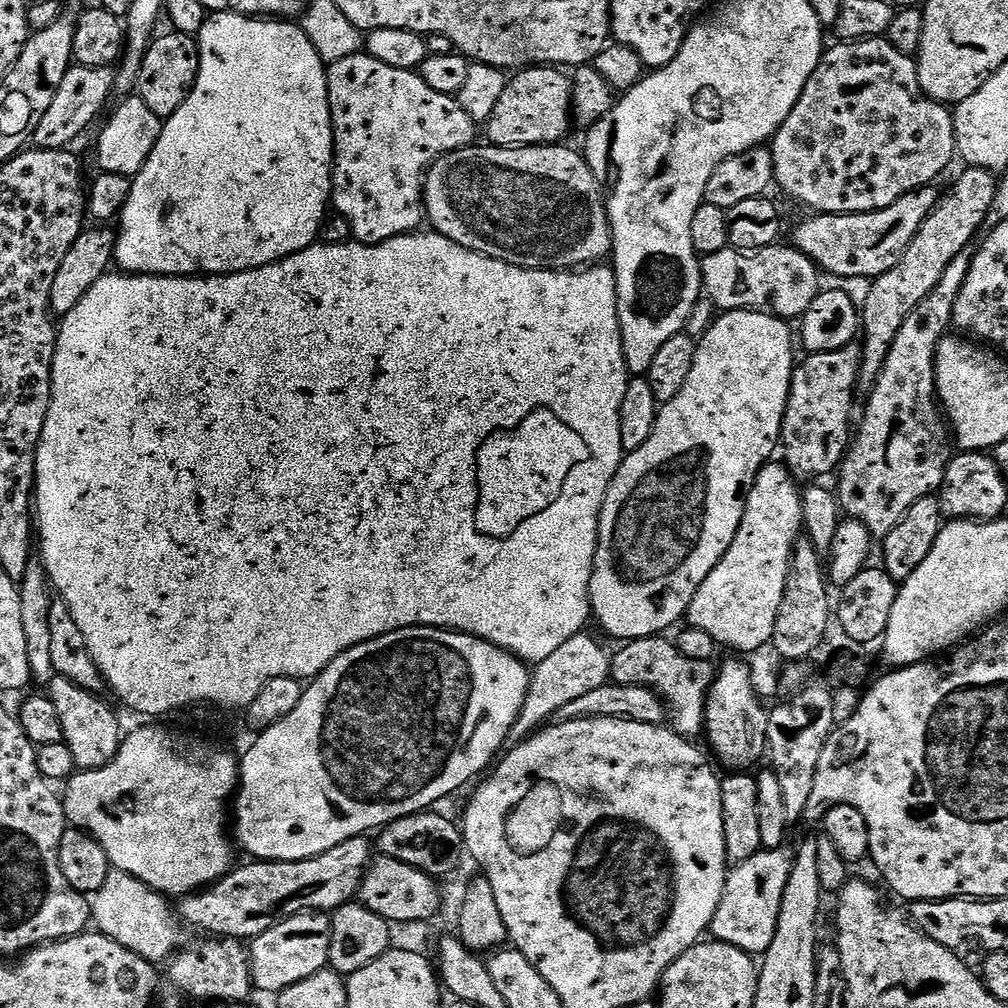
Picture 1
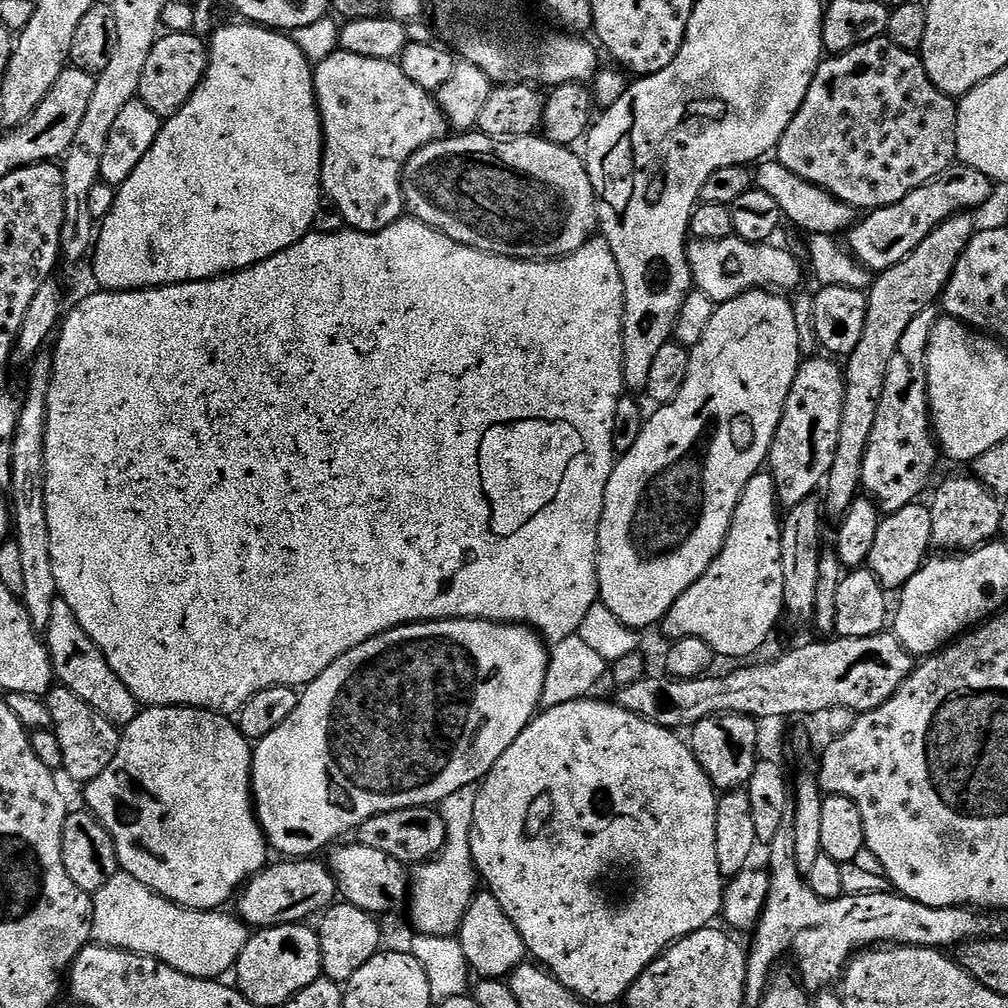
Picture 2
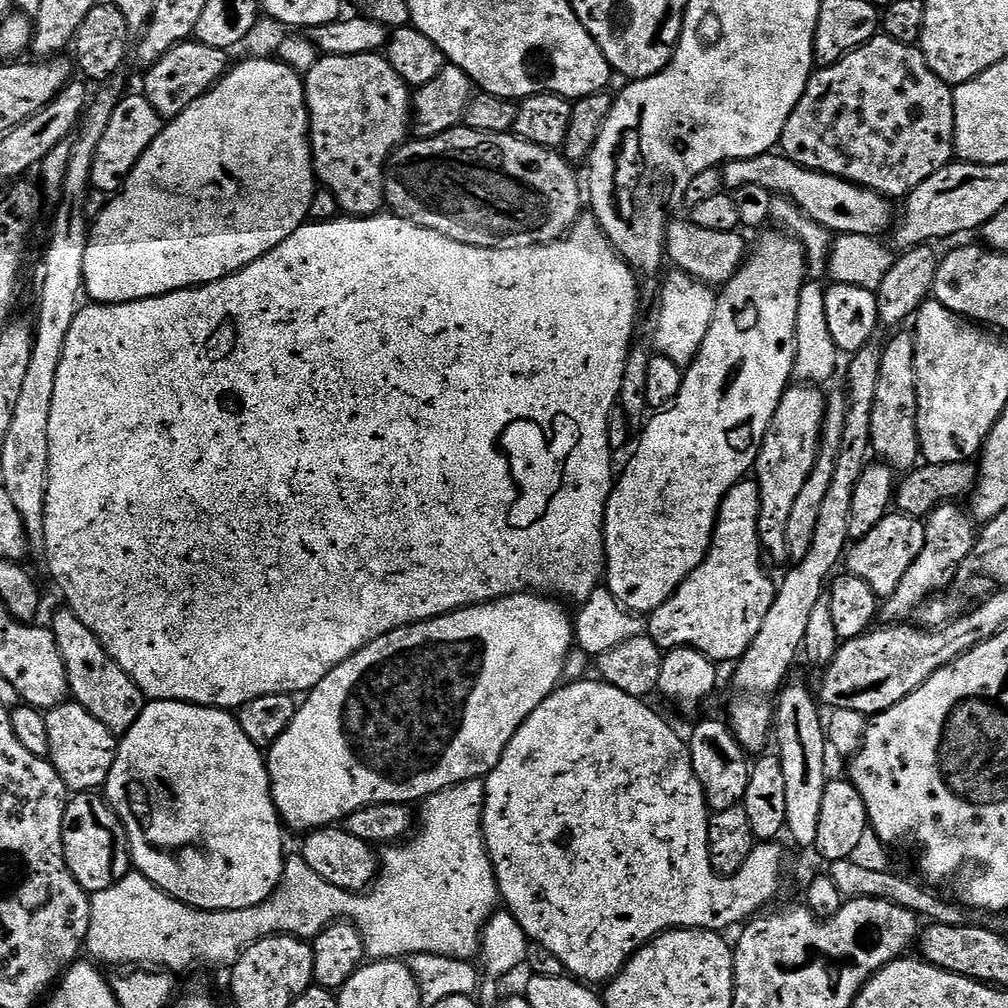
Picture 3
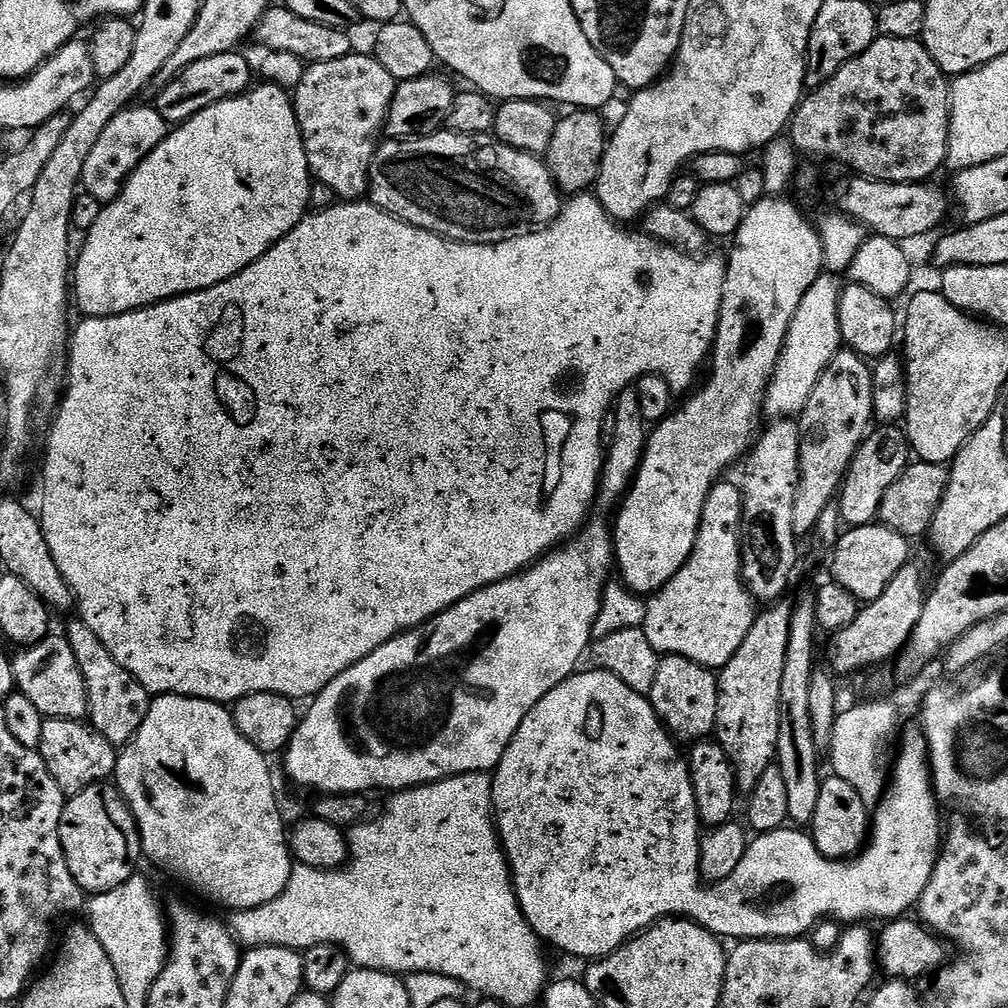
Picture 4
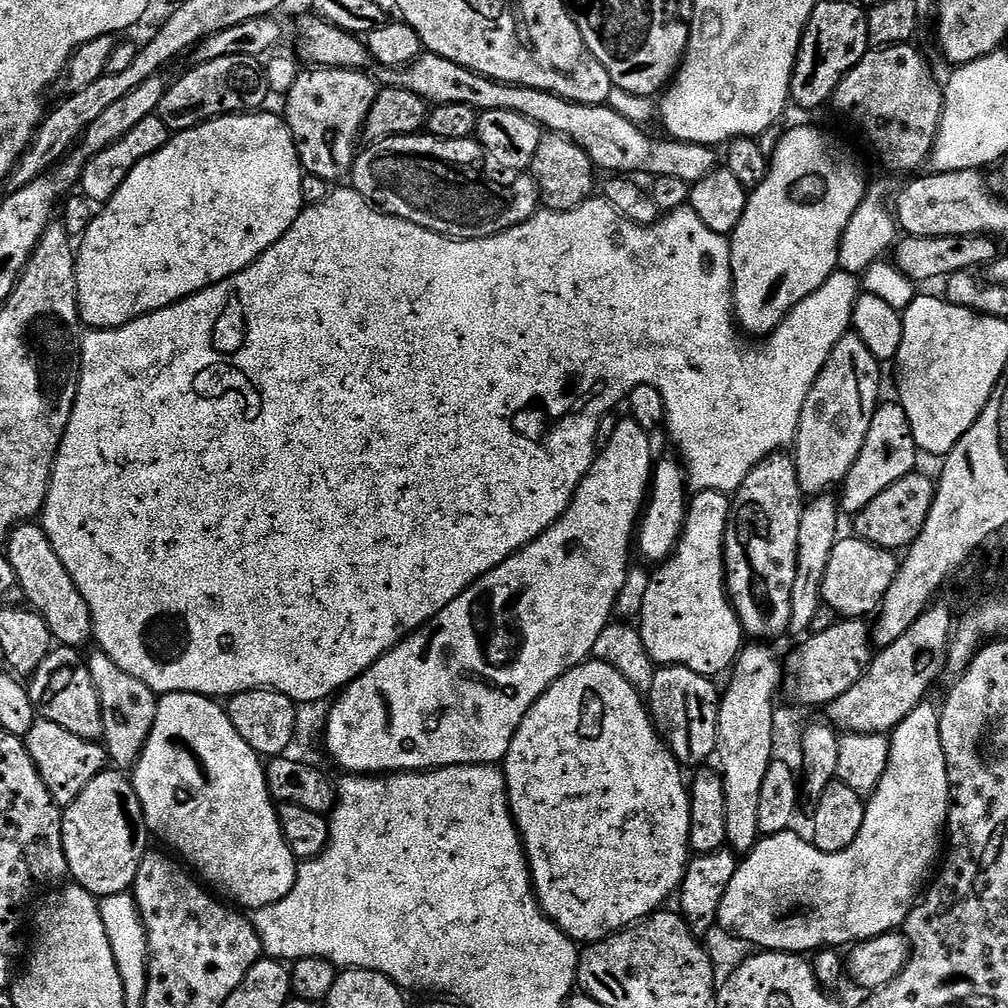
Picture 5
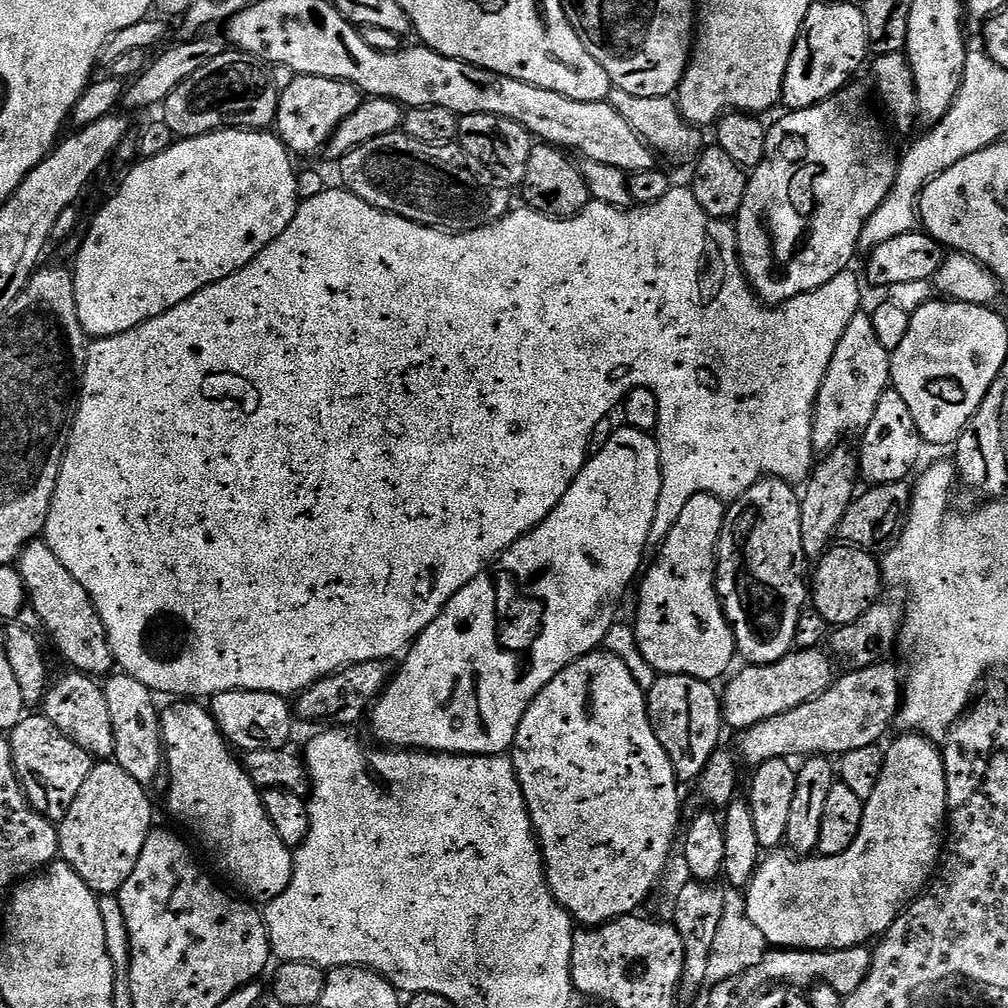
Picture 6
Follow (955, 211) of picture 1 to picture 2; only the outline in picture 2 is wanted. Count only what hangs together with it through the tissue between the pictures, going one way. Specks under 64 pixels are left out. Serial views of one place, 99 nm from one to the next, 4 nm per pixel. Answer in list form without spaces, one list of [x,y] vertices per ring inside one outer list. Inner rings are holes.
[[[951,216],[940,223],[929,236],[922,238],[918,246],[902,262],[890,266],[873,279],[866,295],[866,326],[862,339],[846,358],[844,369],[844,397],[842,398],[842,423],[838,430],[838,447],[834,462],[822,488],[822,508],[829,517],[839,518],[850,510],[862,492],[862,462],[866,462],[866,446],[870,446],[870,434],[878,418],[878,406],[882,402],[882,390],[886,390],[886,374],[890,370],[890,358],[898,350],[898,342],[906,326],[922,314],[922,310],[933,307],[941,299],[958,258],[977,233],[972,216]]]

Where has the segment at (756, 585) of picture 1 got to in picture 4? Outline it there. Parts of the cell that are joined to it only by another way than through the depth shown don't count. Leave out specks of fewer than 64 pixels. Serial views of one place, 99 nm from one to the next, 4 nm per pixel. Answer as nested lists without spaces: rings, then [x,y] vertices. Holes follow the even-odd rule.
[[[717,482],[702,506],[702,522],[690,558],[658,591],[647,597],[642,629],[654,650],[664,656],[690,658],[703,668],[719,670],[738,654],[750,626],[758,615],[757,605],[740,575],[740,519],[744,494],[739,483]]]

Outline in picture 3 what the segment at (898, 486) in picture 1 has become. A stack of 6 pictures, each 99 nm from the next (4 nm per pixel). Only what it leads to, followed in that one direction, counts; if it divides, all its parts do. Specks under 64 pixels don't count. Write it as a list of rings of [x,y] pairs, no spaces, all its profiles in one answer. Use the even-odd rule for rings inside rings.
[[[897,331],[893,335],[897,336],[888,345],[886,343],[883,345],[882,370],[878,374],[878,394],[874,402],[874,414],[870,418],[875,455],[900,474],[911,472],[921,459],[920,439],[916,425],[918,418],[916,367],[914,366],[916,337],[911,331],[904,331]]]

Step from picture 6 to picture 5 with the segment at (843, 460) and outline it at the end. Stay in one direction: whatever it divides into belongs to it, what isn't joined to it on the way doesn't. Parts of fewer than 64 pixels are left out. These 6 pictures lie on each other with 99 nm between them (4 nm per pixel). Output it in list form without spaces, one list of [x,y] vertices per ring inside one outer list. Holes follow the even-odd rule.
[[[835,495],[811,497],[804,505],[804,512],[798,522],[798,562],[794,574],[794,587],[790,593],[790,622],[788,632],[791,635],[804,638],[812,632],[814,614],[824,604],[822,598],[822,582],[826,578],[826,566],[830,566],[830,554],[834,550],[836,541],[841,535],[840,516],[842,508]]]

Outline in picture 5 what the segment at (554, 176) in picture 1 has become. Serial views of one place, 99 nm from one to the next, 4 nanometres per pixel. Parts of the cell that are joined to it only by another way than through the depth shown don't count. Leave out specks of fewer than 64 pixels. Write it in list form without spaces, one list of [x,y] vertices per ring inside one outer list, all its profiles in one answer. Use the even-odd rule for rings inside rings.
[[[417,134],[395,136],[382,142],[374,142],[361,147],[356,154],[350,173],[350,187],[374,208],[379,208],[387,216],[397,216],[406,222],[414,222],[431,232],[449,236],[451,240],[477,240],[490,238],[499,232],[510,230],[536,215],[541,207],[540,191],[531,175],[515,177],[512,188],[491,188],[480,177],[480,167],[486,164],[486,157],[480,141],[439,140],[437,136]]]

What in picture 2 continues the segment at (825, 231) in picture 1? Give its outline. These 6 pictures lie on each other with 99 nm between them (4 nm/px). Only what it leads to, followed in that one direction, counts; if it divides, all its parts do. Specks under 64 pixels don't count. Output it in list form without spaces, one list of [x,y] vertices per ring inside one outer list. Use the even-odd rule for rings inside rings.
[[[962,163],[945,170],[940,176],[935,176],[929,184],[918,186],[902,202],[894,202],[885,208],[874,208],[868,216],[852,225],[847,233],[846,248],[855,257],[857,263],[864,265],[869,272],[879,274],[890,266],[902,262],[940,223],[949,220],[951,216],[971,213],[978,209],[988,198],[994,187],[994,182],[973,168],[967,168]]]

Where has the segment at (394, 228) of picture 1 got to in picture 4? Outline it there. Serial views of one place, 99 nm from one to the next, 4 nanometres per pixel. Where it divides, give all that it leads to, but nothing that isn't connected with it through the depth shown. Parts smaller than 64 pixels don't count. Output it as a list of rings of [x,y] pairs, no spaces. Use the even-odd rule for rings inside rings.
[[[353,54],[346,58],[334,58],[334,62],[318,62],[305,67],[302,82],[294,90],[294,103],[304,149],[308,159],[308,171],[316,180],[326,182],[334,194],[344,202],[360,202],[368,196],[368,171],[378,145],[384,136],[384,123],[390,110],[397,86],[396,79],[378,62],[375,55]]]

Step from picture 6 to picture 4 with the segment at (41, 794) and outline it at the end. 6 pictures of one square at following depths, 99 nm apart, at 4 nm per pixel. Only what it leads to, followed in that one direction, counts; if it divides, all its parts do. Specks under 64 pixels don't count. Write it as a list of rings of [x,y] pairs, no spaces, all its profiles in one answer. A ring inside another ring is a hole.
[[[45,719],[38,751],[54,782],[58,782],[68,798],[77,796],[92,784],[107,781],[116,771],[117,745],[102,738],[102,734],[98,734],[98,730],[84,720]]]

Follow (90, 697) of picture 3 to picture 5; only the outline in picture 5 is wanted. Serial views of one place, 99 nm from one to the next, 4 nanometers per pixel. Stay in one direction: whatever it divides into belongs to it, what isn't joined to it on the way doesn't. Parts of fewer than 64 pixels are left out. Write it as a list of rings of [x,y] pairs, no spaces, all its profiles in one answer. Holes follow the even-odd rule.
[[[93,651],[86,663],[90,670],[90,678],[98,690],[98,702],[102,708],[102,743],[109,761],[112,760],[117,769],[131,770],[136,766],[136,759],[142,754],[146,742],[150,738],[150,730],[156,717],[157,693],[146,686],[146,682],[138,682],[138,678],[130,678],[118,662],[114,662],[105,652]]]

